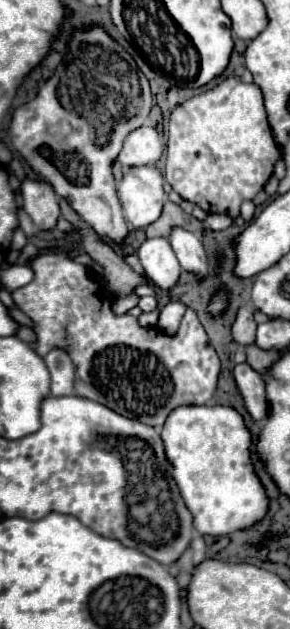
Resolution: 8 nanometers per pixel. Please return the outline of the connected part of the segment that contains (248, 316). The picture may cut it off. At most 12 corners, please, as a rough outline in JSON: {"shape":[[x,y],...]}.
{"shape":[[250,306],[238,310],[232,336],[240,346],[256,340],[256,320]]}

